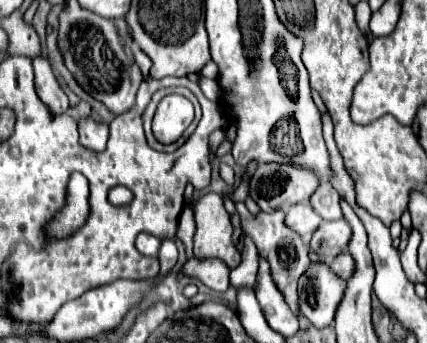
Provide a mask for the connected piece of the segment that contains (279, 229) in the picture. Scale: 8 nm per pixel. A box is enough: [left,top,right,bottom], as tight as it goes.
[235,202,310,317]

